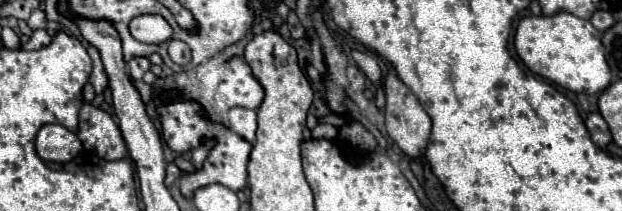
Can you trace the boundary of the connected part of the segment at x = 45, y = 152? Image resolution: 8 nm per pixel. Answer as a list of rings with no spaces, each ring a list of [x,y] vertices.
[[[46,124],[36,136],[36,152],[46,162],[68,162],[82,150],[74,132],[60,124]]]

